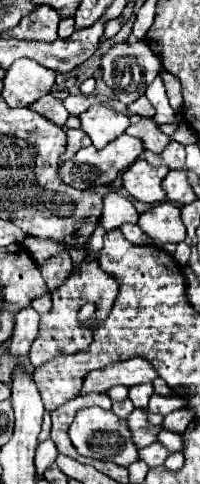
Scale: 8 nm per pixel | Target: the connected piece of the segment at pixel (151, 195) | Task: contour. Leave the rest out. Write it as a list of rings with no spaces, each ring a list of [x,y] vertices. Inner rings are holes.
[[[138,159],[122,173],[122,187],[142,203],[162,203],[166,201],[166,193],[162,191],[166,173],[166,167],[154,167],[144,159]]]

